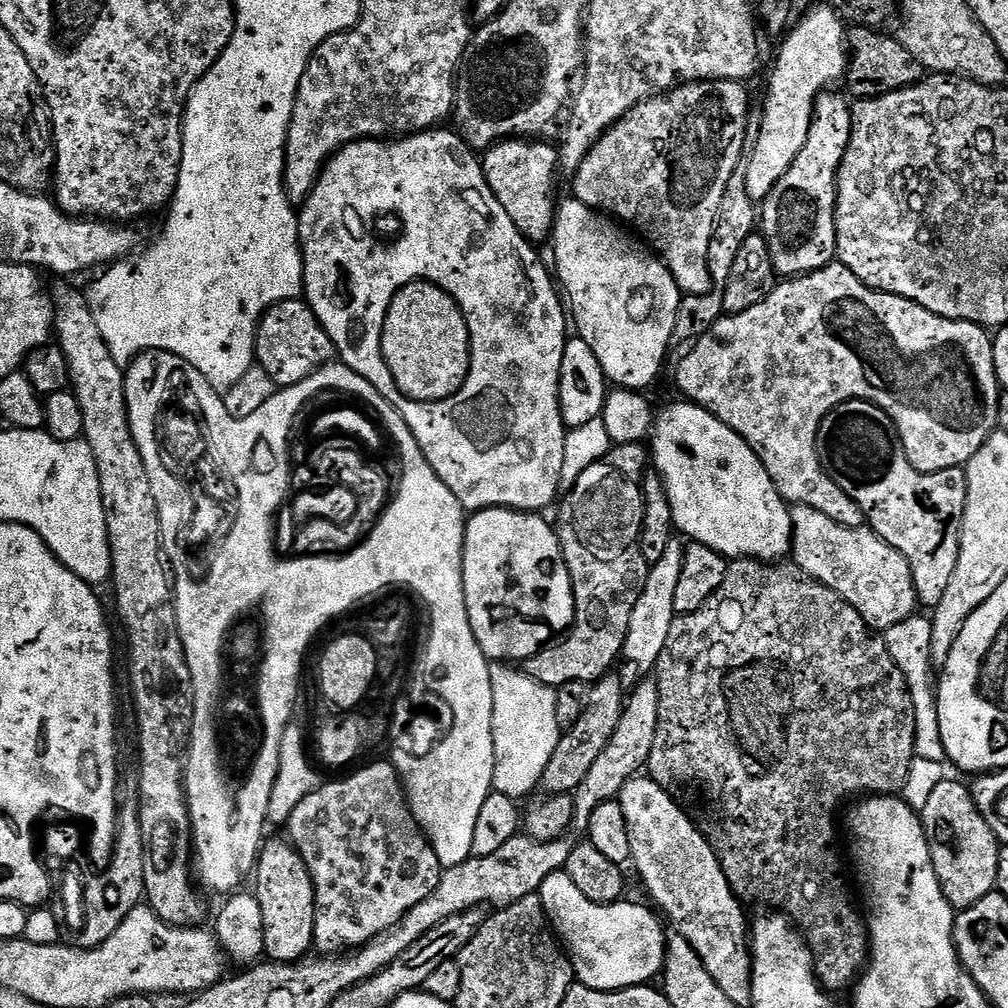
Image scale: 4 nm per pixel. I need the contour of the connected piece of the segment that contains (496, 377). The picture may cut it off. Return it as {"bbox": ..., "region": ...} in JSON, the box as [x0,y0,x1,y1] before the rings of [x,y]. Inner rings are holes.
{"bbox":[298,130,570,513],"region":[[[429,130],[427,132],[414,132],[399,138],[373,138],[371,140],[355,140],[329,158],[320,172],[312,193],[303,201],[298,212],[300,221],[300,249],[304,255],[304,295],[303,299],[312,307],[312,313],[326,330],[332,340],[332,347],[338,353],[339,359],[346,366],[350,366],[382,398],[386,398],[402,414],[406,426],[414,434],[426,462],[438,474],[440,481],[447,486],[458,498],[458,502],[469,513],[480,512],[483,508],[515,508],[520,512],[543,513],[557,503],[561,491],[560,475],[562,474],[562,458],[564,457],[564,438],[566,425],[560,413],[560,367],[564,345],[570,339],[570,320],[566,315],[565,305],[562,303],[561,293],[554,283],[551,271],[544,269],[542,261],[536,257],[537,249],[514,226],[510,214],[502,210],[502,202],[490,190],[484,177],[483,163],[478,159],[477,153],[464,143],[455,131],[440,132],[444,130]],[[414,280],[424,280],[437,284],[452,296],[457,306],[461,308],[466,326],[469,328],[469,372],[461,382],[456,393],[440,401],[414,401],[406,396],[399,383],[395,382],[386,358],[380,349],[380,338],[383,332],[383,320],[386,318],[387,308],[391,304],[397,291]]]}

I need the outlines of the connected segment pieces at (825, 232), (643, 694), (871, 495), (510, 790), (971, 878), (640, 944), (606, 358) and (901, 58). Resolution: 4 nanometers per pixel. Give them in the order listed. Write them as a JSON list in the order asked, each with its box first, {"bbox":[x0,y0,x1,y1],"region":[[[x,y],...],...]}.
[{"bbox":[758,90,852,277],"region":[[[825,90],[816,98],[812,107],[812,121],[806,134],[806,144],[798,150],[798,158],[782,174],[782,178],[770,190],[770,194],[758,208],[758,228],[770,250],[772,271],[777,277],[804,276],[819,268],[825,268],[837,259],[836,254],[836,172],[848,149],[852,133],[852,104],[844,101],[836,90]]]},{"bbox":[571,678,658,833],"region":[[[645,678],[627,693],[624,709],[618,718],[618,727],[610,734],[610,742],[606,742],[606,750],[594,758],[594,766],[582,778],[582,784],[571,793],[574,802],[574,818],[571,831],[587,833],[590,818],[598,806],[607,800],[616,800],[625,782],[637,775],[647,765],[650,750],[654,746],[654,734],[658,730],[658,686],[655,679]]]},{"bbox":[816,400,966,610],"region":[[[847,400],[834,406],[822,418],[816,435],[816,453],[824,472],[854,498],[860,509],[866,514],[867,527],[878,533],[884,541],[910,566],[910,574],[914,582],[917,601],[928,610],[934,610],[938,602],[942,602],[942,594],[946,594],[946,586],[950,586],[950,578],[954,578],[954,566],[958,566],[960,553],[960,527],[964,517],[966,502],[965,469],[947,468],[937,472],[919,472],[908,461],[904,447],[900,445],[900,437],[892,420],[876,404],[868,400]]]},{"bbox":[490,662,562,802],"region":[[[504,662],[492,664],[490,670],[490,682],[494,690],[494,718],[492,719],[492,729],[494,730],[494,778],[492,786],[498,794],[506,794],[510,799],[517,802],[523,801],[523,796],[531,797],[532,791],[540,788],[542,770],[550,762],[550,757],[554,755],[554,746],[558,746],[562,729],[558,726],[558,718],[554,715],[555,691],[545,684],[540,684],[536,680],[531,680],[522,670],[514,669]]]},{"bbox":[918,780,1002,909],"region":[[[956,780],[938,781],[929,790],[924,809],[921,807],[918,815],[924,828],[934,874],[942,886],[942,894],[953,909],[966,909],[993,892],[1002,844],[996,841],[997,829],[988,825],[987,818],[979,812],[976,797],[969,785],[967,788]]]},{"bbox":[538,870,665,992],"region":[[[563,870],[550,874],[550,878],[542,882],[538,895],[548,915],[548,923],[552,925],[553,932],[556,933],[564,951],[568,954],[568,959],[572,962],[575,979],[590,990],[617,992],[623,988],[644,986],[652,982],[655,976],[657,979],[663,973],[665,925],[651,907],[648,909],[640,904],[624,904],[625,902],[615,904],[590,902],[590,898],[586,898],[586,894],[582,894],[582,890],[578,890],[578,886],[570,882],[568,873]]]},{"bbox":[550,199,682,390],"region":[[[561,199],[556,209],[550,245],[556,255],[554,276],[566,297],[571,323],[575,331],[576,328],[580,331],[577,332],[579,339],[584,340],[590,350],[594,350],[594,358],[598,358],[605,377],[611,383],[612,380],[616,383],[613,385],[624,390],[648,390],[644,388],[655,382],[664,364],[668,344],[673,343],[674,322],[682,299],[680,287],[674,282],[664,261],[643,239],[637,238],[613,217],[597,212],[578,199],[567,199]]]},{"bbox":[846,26,922,98],"region":[[[852,26],[846,32],[846,51],[848,53],[848,66],[846,81],[848,88],[856,98],[871,98],[885,96],[897,92],[899,88],[909,88],[921,79],[922,69],[920,63],[900,44],[895,35],[883,36],[883,31],[863,26]]]}]

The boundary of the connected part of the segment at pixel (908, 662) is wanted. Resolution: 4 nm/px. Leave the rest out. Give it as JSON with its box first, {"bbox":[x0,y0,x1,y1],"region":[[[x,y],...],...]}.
{"bbox":[882,614,945,764],"region":[[[913,614],[902,622],[891,624],[883,633],[882,639],[890,650],[890,658],[898,662],[898,670],[908,683],[910,698],[914,706],[914,722],[916,723],[916,756],[936,764],[945,759],[940,727],[938,726],[938,710],[934,691],[934,665],[932,662],[932,622],[927,615]]]}

